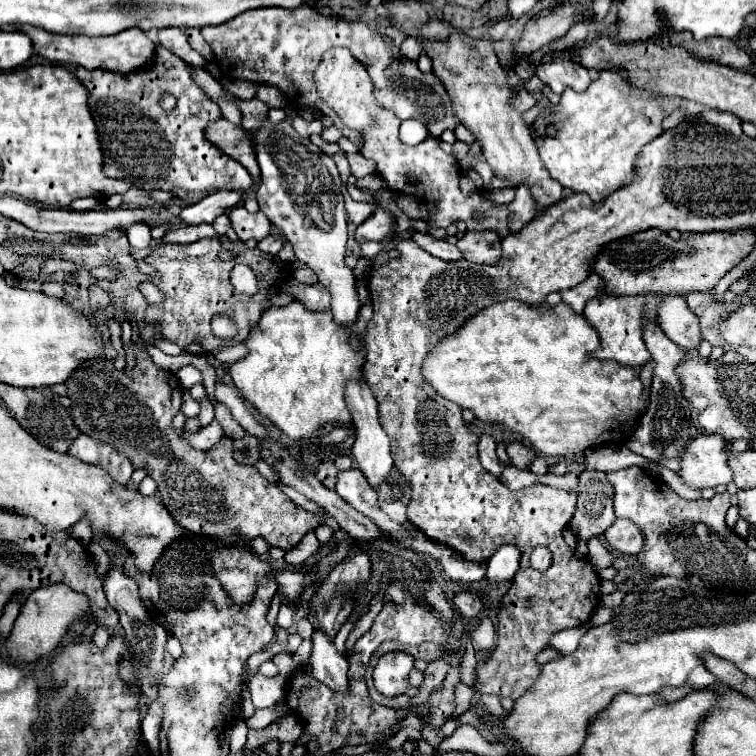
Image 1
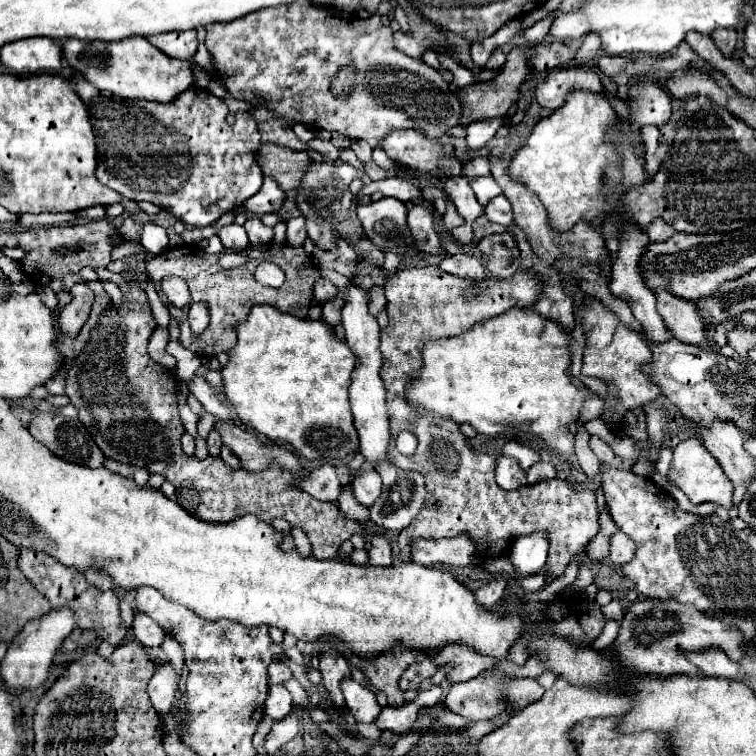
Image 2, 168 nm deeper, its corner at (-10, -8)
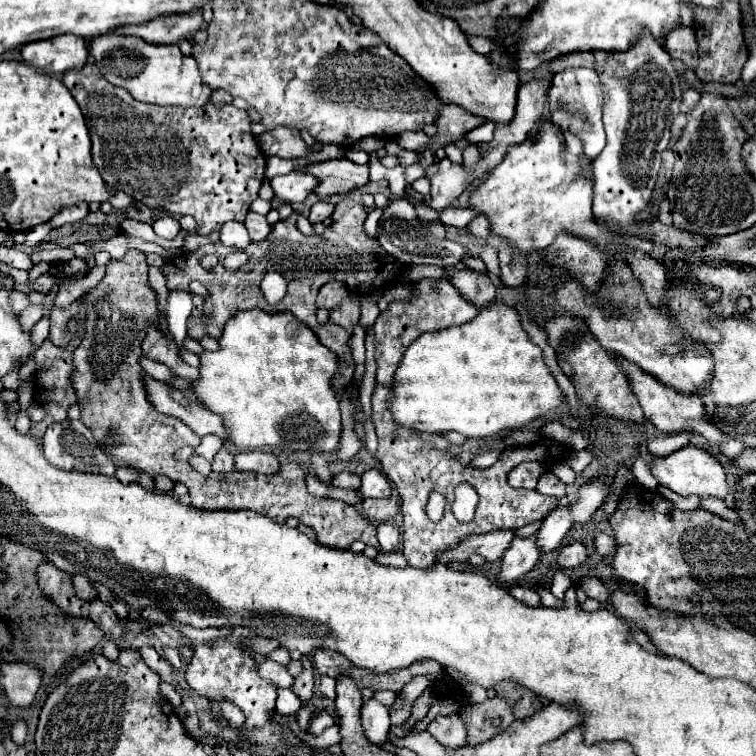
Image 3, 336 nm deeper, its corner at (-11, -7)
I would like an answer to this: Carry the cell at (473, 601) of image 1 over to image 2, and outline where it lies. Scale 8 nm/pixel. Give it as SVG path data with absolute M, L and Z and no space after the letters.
M496 575L490 583L482 585L474 595L476 595L476 601L486 607L486 609L492 609L504 595L504 589L506 589L508 581L502 577L502 575Z

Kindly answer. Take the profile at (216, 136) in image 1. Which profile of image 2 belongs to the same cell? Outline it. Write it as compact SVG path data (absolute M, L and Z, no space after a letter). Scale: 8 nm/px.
M264 143L260 149L260 167L264 175L270 175L278 181L284 191L298 189L298 181L302 181L302 173L310 167L310 155L304 151L290 151L278 145Z

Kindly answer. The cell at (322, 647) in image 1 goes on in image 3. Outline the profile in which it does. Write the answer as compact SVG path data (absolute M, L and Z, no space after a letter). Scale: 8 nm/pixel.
M369 698L361 706L361 724L365 730L365 736L371 744L381 746L387 742L387 732L391 728L389 724L389 710L377 702L375 698Z

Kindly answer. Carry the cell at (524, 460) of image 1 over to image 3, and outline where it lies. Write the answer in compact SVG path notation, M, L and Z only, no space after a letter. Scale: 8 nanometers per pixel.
M543 472L539 482L537 482L537 492L547 494L547 496L565 496L567 494L567 486L553 474L553 472Z

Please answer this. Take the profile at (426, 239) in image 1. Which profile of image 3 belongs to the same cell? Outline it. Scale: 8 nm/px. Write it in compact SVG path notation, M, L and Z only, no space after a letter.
M455 268L451 274L451 284L461 292L461 296L467 296L473 304L479 304L479 308L487 308L495 302L497 288L485 272Z

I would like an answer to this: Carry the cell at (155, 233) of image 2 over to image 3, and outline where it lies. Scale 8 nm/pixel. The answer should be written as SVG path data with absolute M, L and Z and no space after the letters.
M159 218L153 222L153 230L157 236L161 238L167 238L167 240L173 240L177 234L179 234L179 222L175 218Z

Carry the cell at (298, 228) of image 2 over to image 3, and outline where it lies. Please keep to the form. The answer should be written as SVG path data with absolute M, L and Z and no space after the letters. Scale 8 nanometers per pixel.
M317 202L313 208L311 208L311 212L309 212L309 222L311 224L317 224L317 222L323 222L325 218L329 218L331 216L331 212L333 212L333 204L329 204L329 202Z

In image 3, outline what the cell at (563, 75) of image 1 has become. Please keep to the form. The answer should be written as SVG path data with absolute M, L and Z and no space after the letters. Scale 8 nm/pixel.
M567 68L553 76L549 86L549 108L551 112L559 108L559 100L565 100L567 108L573 112L571 122L557 122L561 128L571 128L571 132L579 132L583 140L583 152L589 160L593 160L603 148L605 148L605 132L601 122L601 108L603 108L603 86L599 82L599 76L595 70L589 68Z

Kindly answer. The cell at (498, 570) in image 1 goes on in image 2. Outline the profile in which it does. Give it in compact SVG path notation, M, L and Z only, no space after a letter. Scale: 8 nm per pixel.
M530 533L518 537L510 549L510 561L520 577L540 573L548 555L548 533Z

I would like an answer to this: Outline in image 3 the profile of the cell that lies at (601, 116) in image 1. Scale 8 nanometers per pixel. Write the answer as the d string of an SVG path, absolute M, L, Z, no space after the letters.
M543 120L533 142L525 140L507 150L503 162L471 194L471 208L487 214L493 232L511 240L525 254L545 250L561 232L593 238L607 246L611 236L591 216L593 182L589 168L581 166L581 154L583 142L577 134Z

